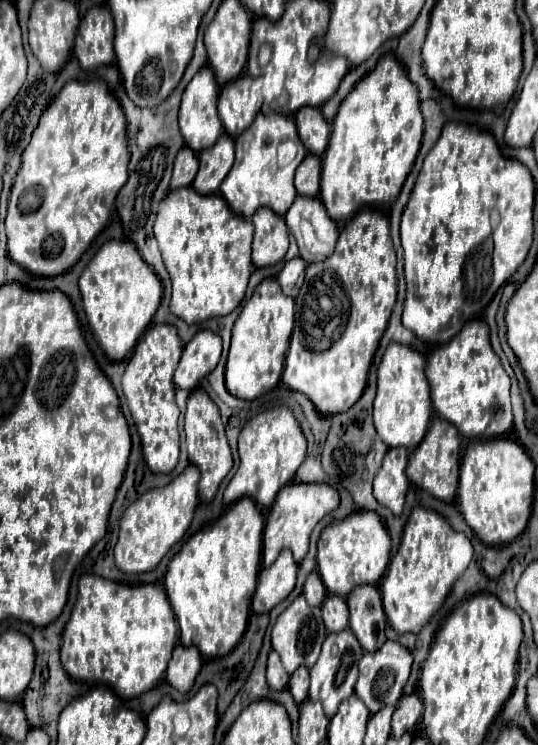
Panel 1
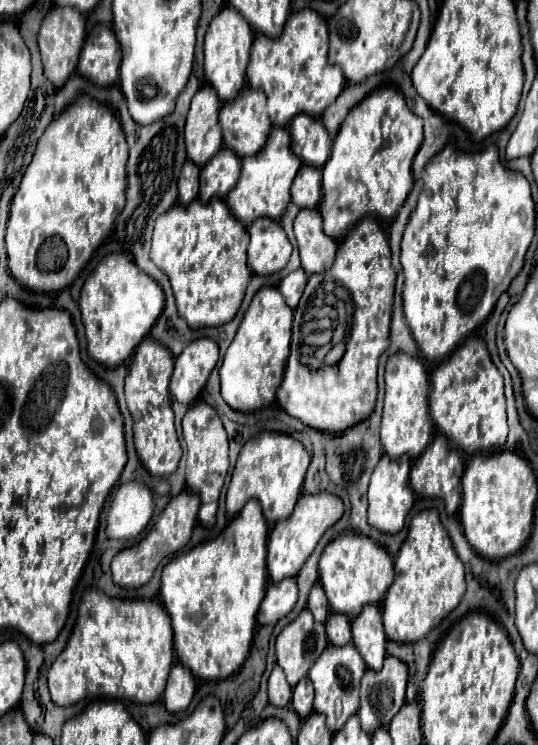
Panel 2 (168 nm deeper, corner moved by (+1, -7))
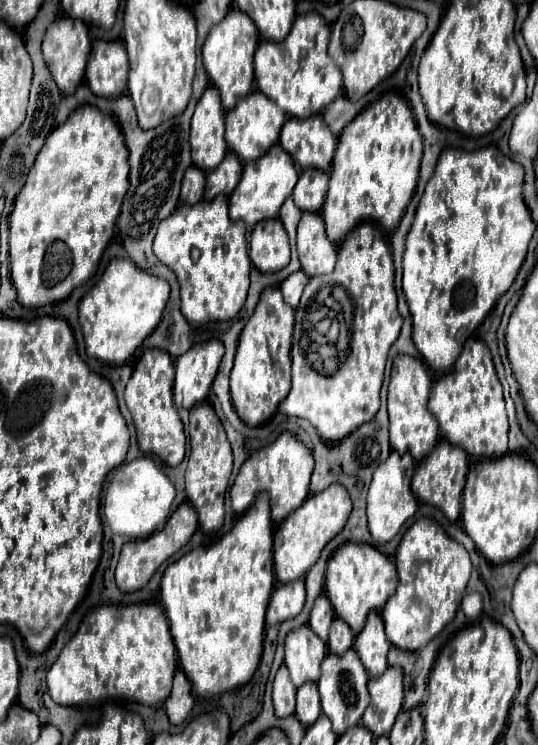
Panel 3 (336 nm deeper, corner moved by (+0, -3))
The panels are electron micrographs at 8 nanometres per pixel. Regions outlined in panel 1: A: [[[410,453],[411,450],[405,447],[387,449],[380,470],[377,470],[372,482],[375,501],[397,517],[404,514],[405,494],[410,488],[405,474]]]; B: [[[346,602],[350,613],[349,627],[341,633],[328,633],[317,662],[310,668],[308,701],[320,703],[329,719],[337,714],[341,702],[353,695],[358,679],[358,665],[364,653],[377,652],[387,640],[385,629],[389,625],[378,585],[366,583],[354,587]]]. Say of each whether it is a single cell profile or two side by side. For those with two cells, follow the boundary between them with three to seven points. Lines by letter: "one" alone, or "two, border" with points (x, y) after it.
A: one
B: two, border (349, 626), (356, 639), (364, 652)

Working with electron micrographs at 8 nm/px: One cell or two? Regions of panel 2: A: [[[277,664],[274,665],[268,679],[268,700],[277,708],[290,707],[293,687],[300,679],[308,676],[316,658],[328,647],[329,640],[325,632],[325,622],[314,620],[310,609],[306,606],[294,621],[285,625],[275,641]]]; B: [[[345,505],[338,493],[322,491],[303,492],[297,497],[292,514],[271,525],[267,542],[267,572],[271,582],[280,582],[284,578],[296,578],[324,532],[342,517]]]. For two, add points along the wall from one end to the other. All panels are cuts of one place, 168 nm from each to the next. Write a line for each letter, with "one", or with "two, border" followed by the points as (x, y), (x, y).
A: two, border (276, 664), (283, 670), (285, 679), (292, 687)
B: one

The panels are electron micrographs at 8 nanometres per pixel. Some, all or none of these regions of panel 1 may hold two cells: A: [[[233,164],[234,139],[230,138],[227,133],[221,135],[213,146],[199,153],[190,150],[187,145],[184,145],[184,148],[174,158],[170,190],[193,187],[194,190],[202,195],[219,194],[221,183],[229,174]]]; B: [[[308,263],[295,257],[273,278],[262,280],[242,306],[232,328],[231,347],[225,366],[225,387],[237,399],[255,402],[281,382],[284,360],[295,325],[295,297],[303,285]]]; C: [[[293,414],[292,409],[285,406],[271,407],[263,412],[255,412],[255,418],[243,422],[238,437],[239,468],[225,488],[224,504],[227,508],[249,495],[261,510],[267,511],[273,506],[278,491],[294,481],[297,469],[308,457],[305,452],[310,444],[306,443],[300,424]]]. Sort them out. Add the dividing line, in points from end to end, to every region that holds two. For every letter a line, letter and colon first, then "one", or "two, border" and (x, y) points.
A: two, border (198, 153), (198, 169), (192, 180), (192, 186)
B: two, border (276, 277), (275, 279), (281, 289), (294, 298)
C: one

